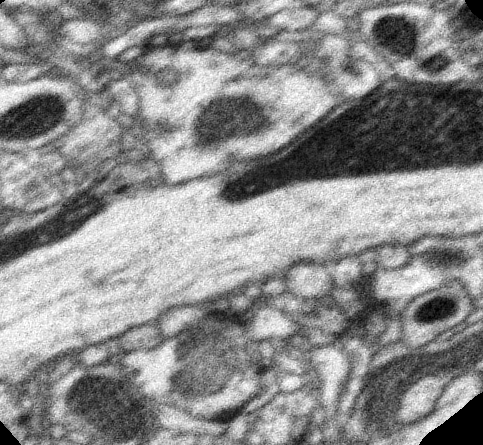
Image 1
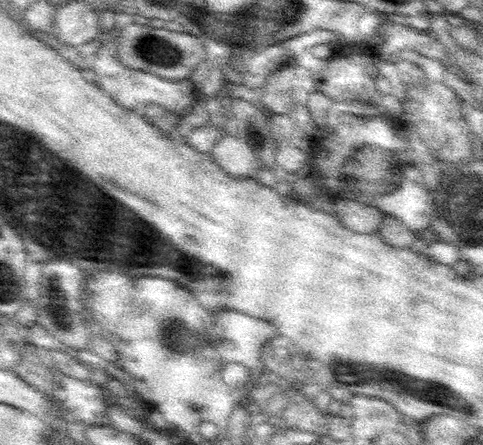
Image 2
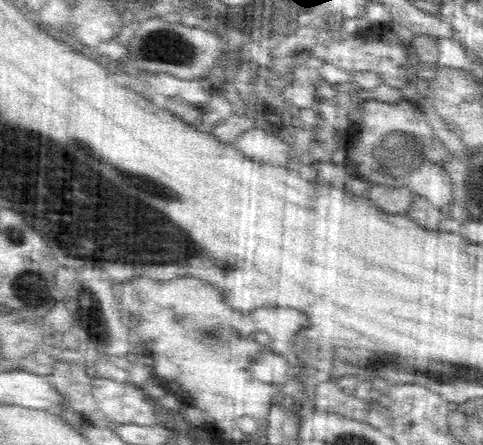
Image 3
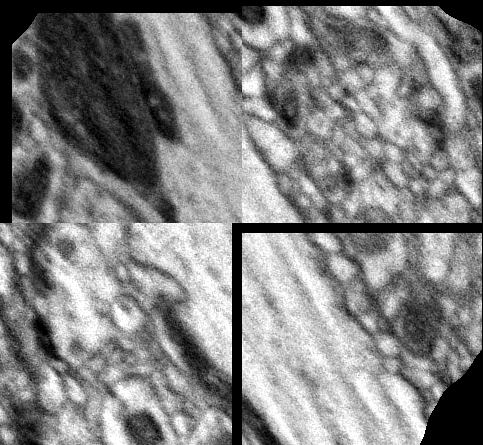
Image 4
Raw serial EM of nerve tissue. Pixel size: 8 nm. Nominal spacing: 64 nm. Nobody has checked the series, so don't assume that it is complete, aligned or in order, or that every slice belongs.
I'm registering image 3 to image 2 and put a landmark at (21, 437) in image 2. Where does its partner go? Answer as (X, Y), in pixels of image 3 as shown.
(61, 441)

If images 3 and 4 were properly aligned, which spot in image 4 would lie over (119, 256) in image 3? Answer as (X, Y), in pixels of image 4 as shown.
(96, 148)

